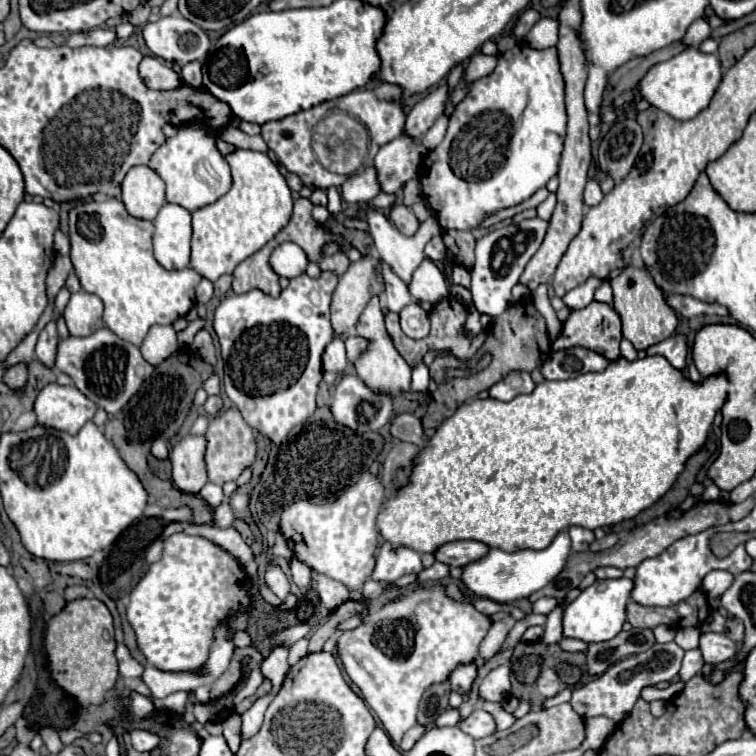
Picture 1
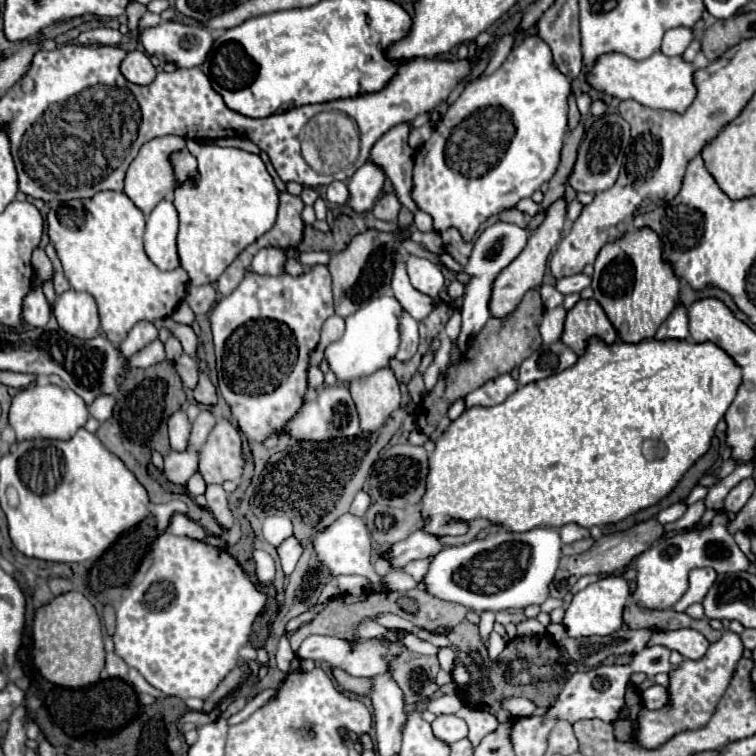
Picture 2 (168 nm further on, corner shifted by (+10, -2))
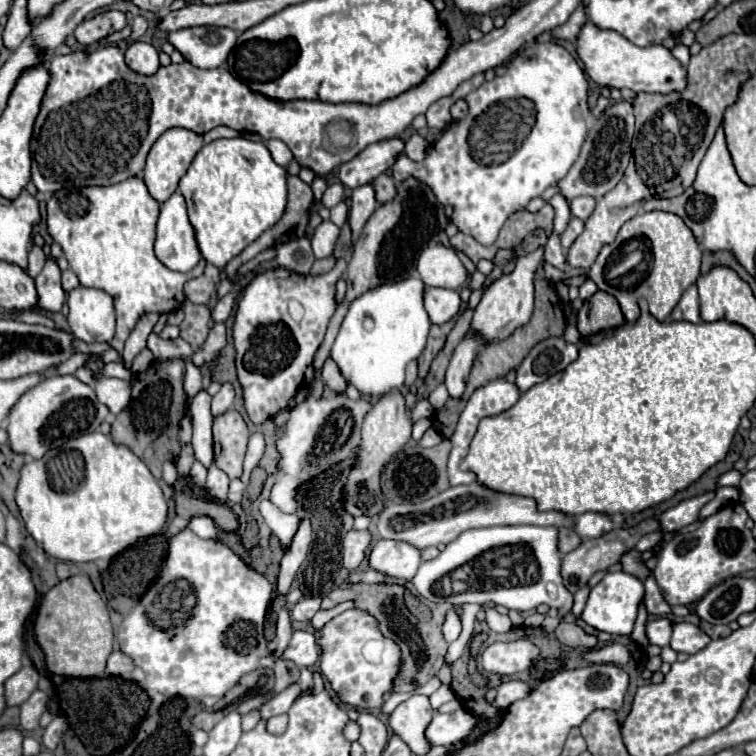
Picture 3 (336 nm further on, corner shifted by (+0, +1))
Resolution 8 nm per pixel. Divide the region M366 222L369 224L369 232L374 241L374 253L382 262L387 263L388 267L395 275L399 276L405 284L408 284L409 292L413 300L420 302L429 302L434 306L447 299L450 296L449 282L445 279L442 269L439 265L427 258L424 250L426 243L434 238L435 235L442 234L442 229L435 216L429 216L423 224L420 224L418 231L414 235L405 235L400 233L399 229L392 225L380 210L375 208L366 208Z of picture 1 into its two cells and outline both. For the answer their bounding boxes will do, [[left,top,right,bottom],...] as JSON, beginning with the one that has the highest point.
[[364,208,442,284],[408,259,450,306]]

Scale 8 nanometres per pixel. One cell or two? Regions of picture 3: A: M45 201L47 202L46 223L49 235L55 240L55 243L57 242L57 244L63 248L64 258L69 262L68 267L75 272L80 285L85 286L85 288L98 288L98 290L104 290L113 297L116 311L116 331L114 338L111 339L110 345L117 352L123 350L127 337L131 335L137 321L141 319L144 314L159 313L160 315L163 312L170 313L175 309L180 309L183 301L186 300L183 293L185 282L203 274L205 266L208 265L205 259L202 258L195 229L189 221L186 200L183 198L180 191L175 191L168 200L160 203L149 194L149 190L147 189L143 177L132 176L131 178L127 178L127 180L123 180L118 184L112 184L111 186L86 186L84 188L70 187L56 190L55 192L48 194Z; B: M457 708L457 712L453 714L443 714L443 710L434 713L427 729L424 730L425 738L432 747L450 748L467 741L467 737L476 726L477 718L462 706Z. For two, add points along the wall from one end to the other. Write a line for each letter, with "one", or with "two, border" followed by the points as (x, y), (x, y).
A: two, border (160, 203), (155, 223), (153, 253), (170, 269), (182, 272), (190, 270), (202, 258)
B: one

